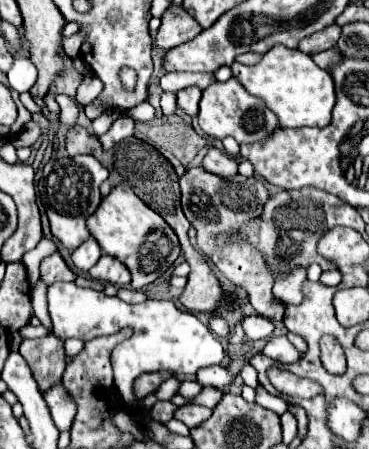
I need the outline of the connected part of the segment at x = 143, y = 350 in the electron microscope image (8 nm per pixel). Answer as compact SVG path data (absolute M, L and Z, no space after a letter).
M56 282L48 286L48 312L54 324L54 334L62 340L80 338L92 340L96 336L112 334L112 328L134 328L134 334L112 350L114 386L124 402L134 402L132 382L144 372L172 370L180 374L196 374L202 366L220 364L224 348L220 340L202 324L192 312L176 308L172 300L146 300L144 304L128 304L120 298L110 298L92 288L80 288L74 282Z

